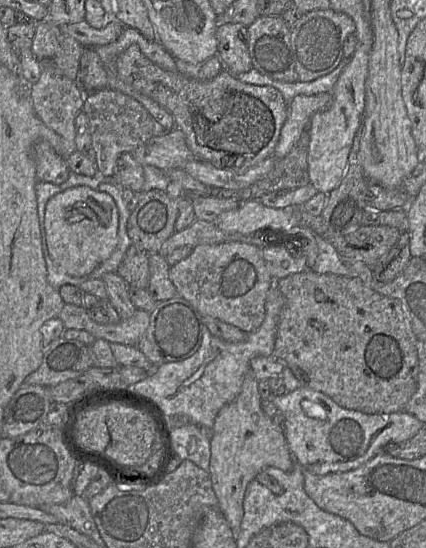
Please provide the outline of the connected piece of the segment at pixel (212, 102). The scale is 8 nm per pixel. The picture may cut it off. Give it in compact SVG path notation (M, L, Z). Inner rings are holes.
M136 45L130 46L117 57L115 70L119 78L135 91L152 99L172 115L175 128L184 133L186 145L194 159L220 169L243 171L274 155L288 109L288 104L279 90L243 83L228 70L223 70L209 81L190 79L179 72L161 69L146 58Z

